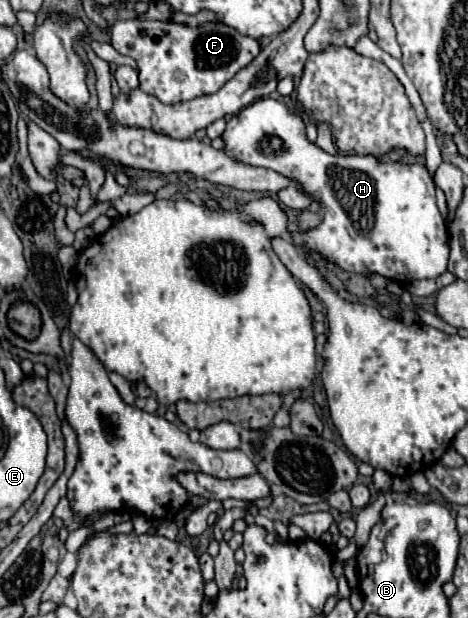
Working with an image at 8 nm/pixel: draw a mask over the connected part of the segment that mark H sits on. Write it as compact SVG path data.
M260 99L254 105L238 111L228 123L222 135L224 153L240 163L274 169L288 179L300 183L300 187L314 197L324 215L322 222L307 232L292 232L295 245L308 253L318 253L336 267L360 273L360 275L382 275L386 279L408 285L416 279L434 279L446 271L448 263L448 231L444 219L436 207L434 181L424 165L400 165L380 163L368 155L328 155L318 145L306 139L306 127L302 119L288 111L288 107L276 99Z

